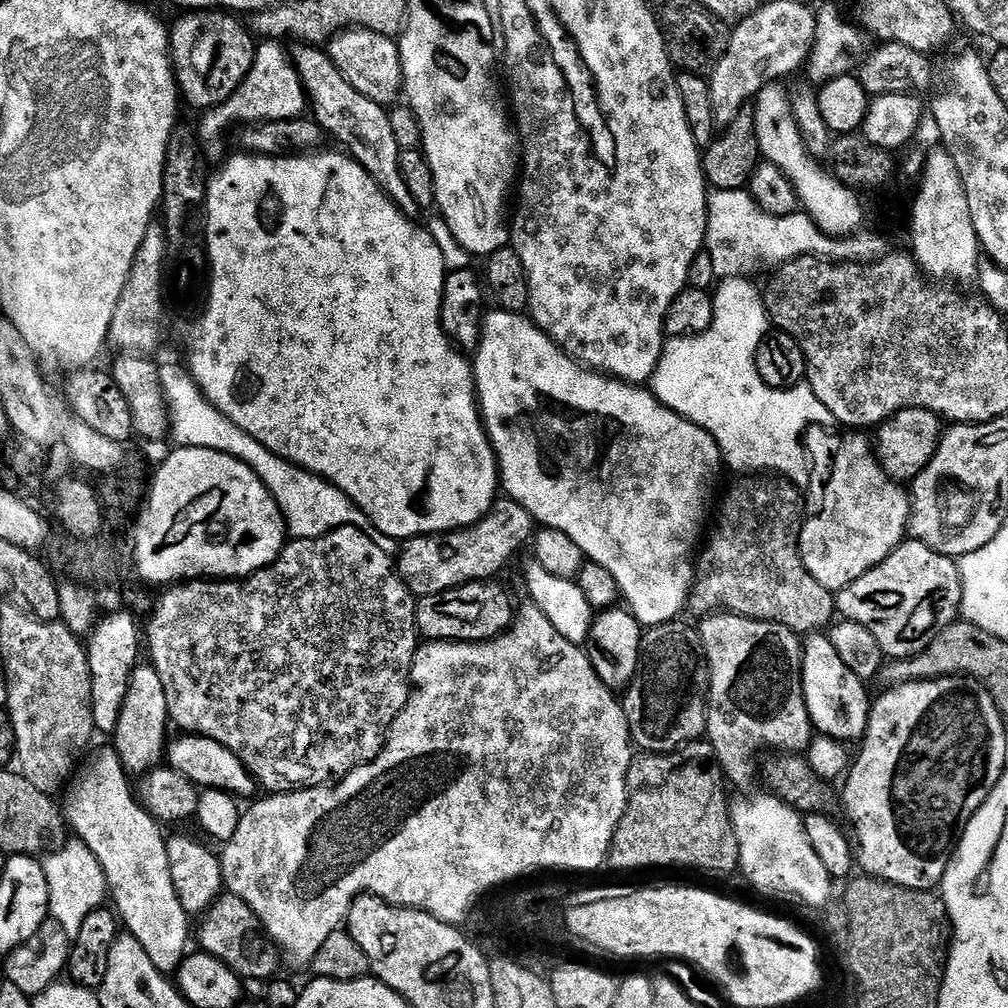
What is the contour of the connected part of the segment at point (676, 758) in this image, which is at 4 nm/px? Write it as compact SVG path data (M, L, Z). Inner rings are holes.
M687 744L678 752L644 752L633 759L628 771L628 809L612 839L607 863L632 872L635 868L701 868L704 872L736 872L740 867L739 837L732 820L728 788L714 746Z

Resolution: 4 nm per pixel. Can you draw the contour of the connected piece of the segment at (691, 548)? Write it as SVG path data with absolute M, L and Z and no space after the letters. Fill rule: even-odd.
M497 312L498 314L489 313L485 315L482 320L482 335L479 337L480 340L480 353L476 356L476 368L477 371L480 373L490 371L490 382L492 385L495 386L496 390L494 392L496 396L497 402L500 404L501 408L498 412L498 424L491 424L487 425L486 431L488 433L488 438L491 442L492 451L496 455L497 459L497 467L501 473L501 481L502 481L502 488L511 499L515 500L516 502L520 503L529 514L535 520L537 525L543 526L545 528L553 528L554 530L558 530L563 532L564 534L568 535L570 538L577 543L577 545L581 548L584 552L585 557L591 563L596 564L600 568L604 568L607 572L609 577L615 581L616 587L618 589L619 595L623 597L623 599L627 600L628 604L627 607L632 615L635 617L637 621L639 621L641 627L649 628L649 627L656 627L658 625L664 624L671 624L674 621L677 621L681 616L679 616L680 612L683 608L687 607L689 603L691 594L692 594L692 585L696 582L696 574L698 571L697 565L694 563L694 560L691 560L691 556L697 555L696 552L696 543L701 540L702 537L705 535L704 532L704 523L708 520L708 503L712 500L712 491L716 488L716 475L719 474L720 468L722 469L722 457L720 455L720 447L717 446L716 440L709 434L705 428L702 426L698 426L694 422L690 422L686 418L682 418L676 413L674 410L670 410L666 407L665 404L662 403L659 398L654 395L647 387L644 386L637 386L635 384L628 384L625 380L617 380L615 376L607 375L599 370L593 370L583 364L580 363L579 360L573 360L571 356L568 355L567 352L564 351L563 348L560 347L559 344L556 343L555 340L552 339L548 333L544 332L539 328L536 324L535 320L529 318L527 315L518 314L514 317L505 316L503 313Z

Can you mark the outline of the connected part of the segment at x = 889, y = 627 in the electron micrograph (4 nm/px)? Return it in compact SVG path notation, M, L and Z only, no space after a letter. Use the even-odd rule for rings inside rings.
M905 539L878 566L862 574L862 578L850 582L850 586L846 586L841 592L835 593L837 613L847 623L870 630L870 634L874 634L874 642L878 642L885 657L893 661L910 660L919 656L930 647L937 634L946 630L946 626L957 623L961 615L963 584L959 563L953 557L944 555L943 551L936 549L935 552L930 545L912 539Z

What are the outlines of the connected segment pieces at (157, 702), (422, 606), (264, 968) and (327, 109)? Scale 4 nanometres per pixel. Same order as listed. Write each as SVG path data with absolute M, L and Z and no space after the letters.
M137 663L131 671L123 712L120 713L120 723L114 733L114 740L116 740L114 747L120 756L120 761L123 762L129 773L144 772L143 774L151 774L165 763L166 749L170 744L168 724L170 728L170 694L164 689L164 683L158 674L158 670L151 663Z
M495 579L471 581L437 596L423 597L416 606L419 635L428 642L485 642L503 637L514 623L512 596L496 583Z
M226 894L213 905L212 911L203 917L200 928L199 947L218 958L230 970L234 970L245 981L264 980L268 982L277 975L282 952L276 941L271 939L247 899L240 894Z
M296 47L300 48L291 49L291 61L304 84L310 101L310 112L317 124L329 137L338 136L344 144L356 144L350 149L352 159L367 170L377 186L391 197L406 216L415 217L416 200L412 197L407 182L400 177L400 140L396 137L396 128L392 125L391 118L388 117L389 109L372 101L366 94L359 93L323 47Z

